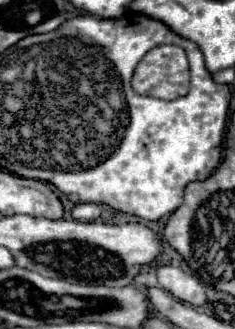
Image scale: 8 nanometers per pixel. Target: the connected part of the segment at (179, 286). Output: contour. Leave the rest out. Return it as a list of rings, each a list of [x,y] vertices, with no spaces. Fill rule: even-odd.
[[[160,266],[158,268],[158,284],[160,288],[168,290],[182,302],[192,306],[202,306],[206,302],[206,288],[192,276],[186,276],[180,268],[174,266]]]

